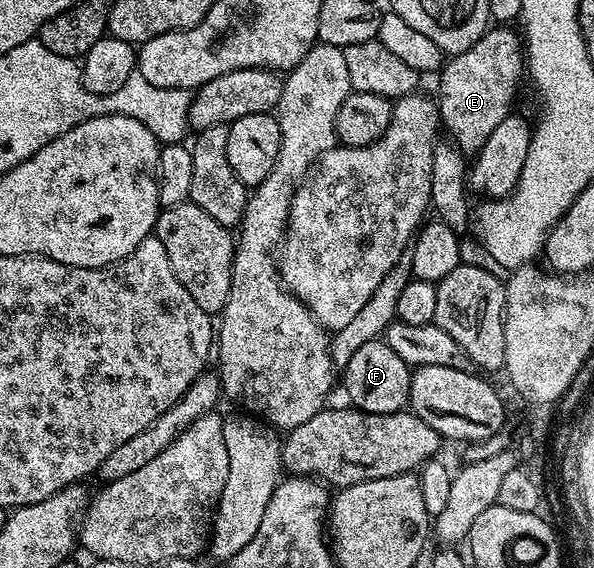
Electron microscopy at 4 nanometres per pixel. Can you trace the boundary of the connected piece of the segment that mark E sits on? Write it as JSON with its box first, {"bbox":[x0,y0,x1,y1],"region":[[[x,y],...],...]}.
{"bbox":[439,27,526,154],"region":[[[512,27],[489,28],[470,48],[455,54],[439,70],[440,123],[443,132],[446,131],[453,137],[449,138],[461,154],[479,153],[486,139],[490,139],[494,127],[498,127],[498,123],[510,116],[520,76],[523,78],[525,73],[526,57],[522,52],[522,41],[517,30],[515,33]]]}

